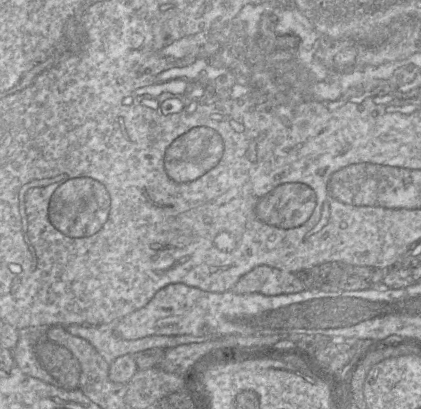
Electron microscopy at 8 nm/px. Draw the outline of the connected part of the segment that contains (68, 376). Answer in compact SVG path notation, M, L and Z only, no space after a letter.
M46 337L36 344L35 351L40 363L58 382L58 386L66 390L78 389L81 368L71 351Z

